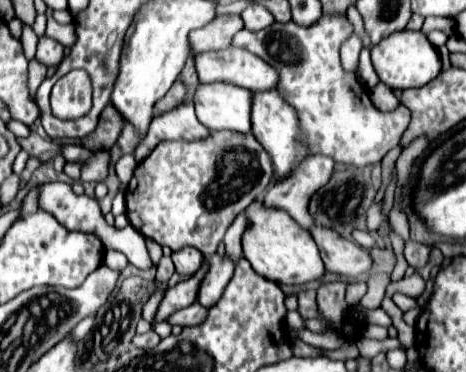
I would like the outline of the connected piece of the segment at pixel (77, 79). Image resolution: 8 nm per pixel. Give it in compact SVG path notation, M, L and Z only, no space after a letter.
M72 70L52 88L51 110L57 118L79 118L91 110L91 82L85 71Z

